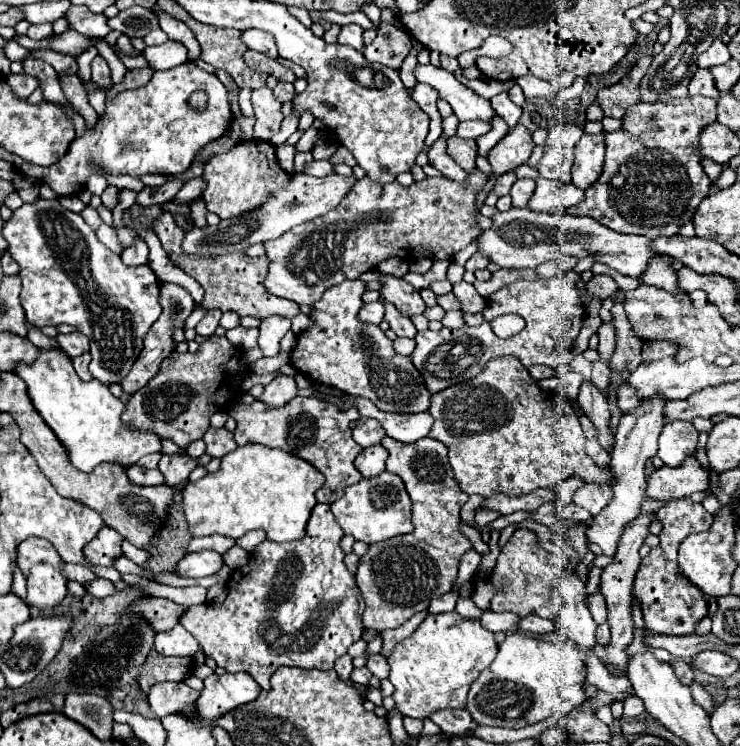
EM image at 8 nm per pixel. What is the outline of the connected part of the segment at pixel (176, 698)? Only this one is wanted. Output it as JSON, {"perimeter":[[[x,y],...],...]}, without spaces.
{"perimeter":[[[173,681],[157,683],[147,693],[149,707],[157,717],[165,717],[171,713],[183,713],[187,717],[193,717],[195,697],[197,697],[197,691],[191,691],[183,681],[181,683],[173,683]]]}

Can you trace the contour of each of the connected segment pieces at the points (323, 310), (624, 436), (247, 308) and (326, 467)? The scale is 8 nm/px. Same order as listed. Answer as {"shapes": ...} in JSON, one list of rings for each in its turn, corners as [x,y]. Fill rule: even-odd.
{"shapes":[[[[355,279],[333,285],[327,289],[327,293],[323,293],[321,301],[315,303],[311,313],[315,325],[297,337],[297,345],[291,351],[291,365],[315,383],[337,387],[347,395],[361,395],[371,399],[381,411],[427,411],[431,395],[427,393],[423,377],[419,377],[419,371],[413,367],[411,359],[397,355],[393,351],[393,341],[389,341],[377,325],[359,325],[357,311],[363,305],[363,291],[365,283]]],[[[641,401],[643,409],[637,409],[635,413],[627,413],[627,417],[621,417],[617,433],[615,433],[615,447],[611,451],[611,463],[609,471],[613,475],[609,487],[613,491],[613,499],[607,503],[607,507],[593,517],[587,529],[587,539],[601,547],[603,555],[613,557],[619,545],[619,539],[635,517],[639,517],[641,503],[645,501],[645,461],[657,453],[657,437],[663,429],[663,405],[665,401]]],[[[165,213],[159,219],[159,225],[155,225],[155,233],[161,239],[161,245],[171,263],[189,273],[205,289],[205,297],[199,303],[203,309],[209,311],[217,307],[221,311],[233,311],[239,317],[257,317],[257,319],[267,319],[273,315],[291,319],[299,313],[299,305],[295,301],[275,297],[263,285],[263,279],[267,277],[269,271],[267,257],[249,257],[245,253],[227,253],[227,257],[219,257],[219,261],[203,261],[203,257],[183,257],[183,253],[179,253],[179,245],[183,241],[185,231],[175,223],[175,217],[171,213]]],[[[293,397],[283,407],[269,407],[263,401],[253,401],[249,405],[233,405],[229,415],[237,421],[235,441],[237,445],[261,443],[271,449],[281,449],[309,461],[315,469],[325,475],[325,485],[317,491],[319,503],[333,503],[343,497],[345,487],[361,481],[359,471],[353,461],[363,451],[363,447],[351,437],[349,423],[357,417],[355,409],[339,411],[335,405],[321,401],[317,397]]]]}

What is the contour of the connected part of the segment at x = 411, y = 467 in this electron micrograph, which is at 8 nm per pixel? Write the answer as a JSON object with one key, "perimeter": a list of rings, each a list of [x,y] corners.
{"perimeter":[[[385,437],[381,445],[389,451],[387,471],[403,479],[413,501],[413,531],[369,545],[365,557],[359,559],[355,579],[367,603],[363,625],[377,633],[399,627],[413,613],[427,609],[431,599],[449,593],[457,579],[459,559],[471,547],[469,539],[459,531],[459,511],[469,495],[461,491],[453,477],[447,447],[429,437],[415,443],[399,443]]]}

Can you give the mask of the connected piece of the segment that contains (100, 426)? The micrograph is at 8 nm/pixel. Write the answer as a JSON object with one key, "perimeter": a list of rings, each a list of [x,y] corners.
{"perimeter":[[[39,349],[39,355],[33,363],[17,363],[15,375],[25,381],[33,407],[55,431],[59,441],[63,441],[71,463],[77,469],[89,473],[103,461],[131,467],[143,455],[161,453],[161,439],[153,433],[133,431],[125,427],[121,423],[125,403],[111,395],[107,385],[101,385],[101,381],[81,381],[73,369],[73,361],[61,349]]]}

